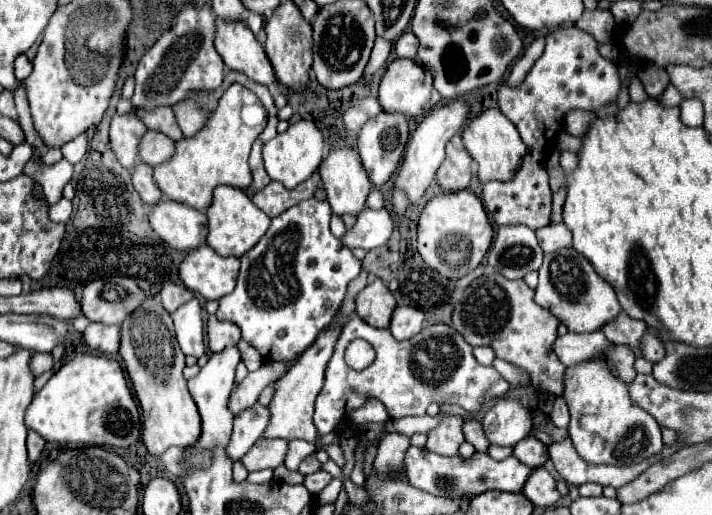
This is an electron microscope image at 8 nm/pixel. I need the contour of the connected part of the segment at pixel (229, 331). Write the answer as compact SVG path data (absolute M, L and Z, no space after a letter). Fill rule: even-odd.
M209 316L207 322L207 338L209 338L209 350L221 352L227 346L237 346L241 338L241 330L231 322L219 322L215 316Z

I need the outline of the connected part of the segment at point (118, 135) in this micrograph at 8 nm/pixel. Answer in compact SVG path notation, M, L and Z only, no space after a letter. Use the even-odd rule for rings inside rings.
M115 114L111 120L111 148L121 166L133 170L137 166L137 146L147 132L147 126L135 114Z

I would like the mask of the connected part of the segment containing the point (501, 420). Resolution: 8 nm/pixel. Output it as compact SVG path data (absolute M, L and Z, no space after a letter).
M503 398L483 416L483 430L491 444L515 446L531 432L531 410L517 398Z

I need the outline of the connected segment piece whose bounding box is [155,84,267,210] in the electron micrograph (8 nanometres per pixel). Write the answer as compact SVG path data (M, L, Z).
M241 84L231 86L219 106L211 112L211 118L195 138L183 138L177 142L175 158L155 168L155 182L165 196L173 202L187 204L195 210L207 210L213 200L213 190L219 184L235 186L239 190L247 190L253 182L249 170L249 152L255 138L267 126L267 110L261 100Z

